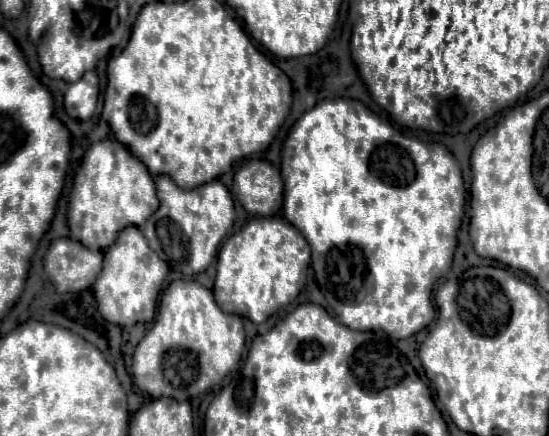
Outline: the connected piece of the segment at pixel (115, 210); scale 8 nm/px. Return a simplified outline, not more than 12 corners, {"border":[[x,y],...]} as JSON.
{"border":[[118,140],[88,148],[70,236],[106,250],[158,208],[154,180]]}

